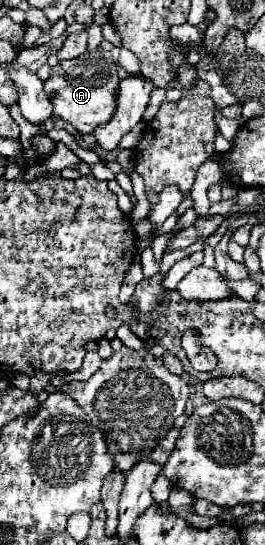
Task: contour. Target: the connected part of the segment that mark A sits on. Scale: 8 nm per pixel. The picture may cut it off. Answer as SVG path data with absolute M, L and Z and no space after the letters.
M97 49L77 59L59 61L55 67L51 67L51 75L47 81L43 81L43 87L45 95L53 103L55 117L63 119L65 123L71 123L79 133L93 133L93 129L97 125L107 123L115 111L113 95L117 83L119 83L119 73L111 51Z

